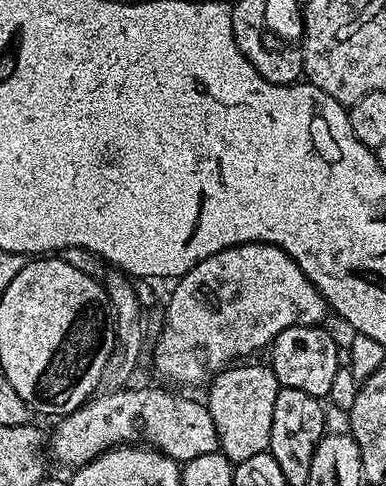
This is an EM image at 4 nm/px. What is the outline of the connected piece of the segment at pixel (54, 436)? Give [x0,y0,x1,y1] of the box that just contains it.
[49,386,219,468]

